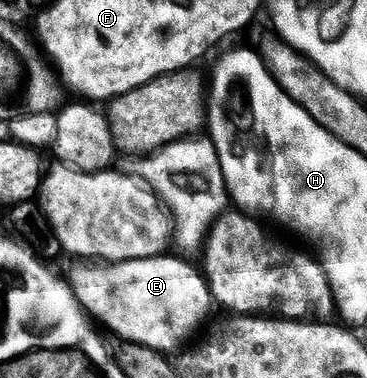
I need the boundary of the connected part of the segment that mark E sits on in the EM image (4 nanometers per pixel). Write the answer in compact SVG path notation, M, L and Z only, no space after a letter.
M134 259L124 263L79 265L69 274L71 291L92 320L104 323L120 340L172 353L203 322L213 308L211 288L202 274L179 259Z

